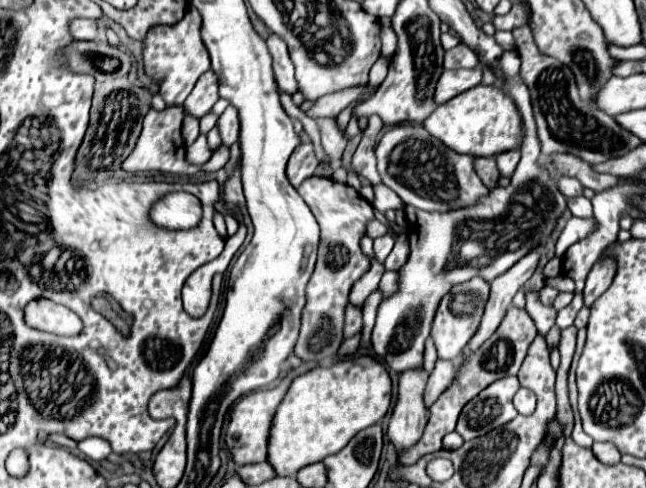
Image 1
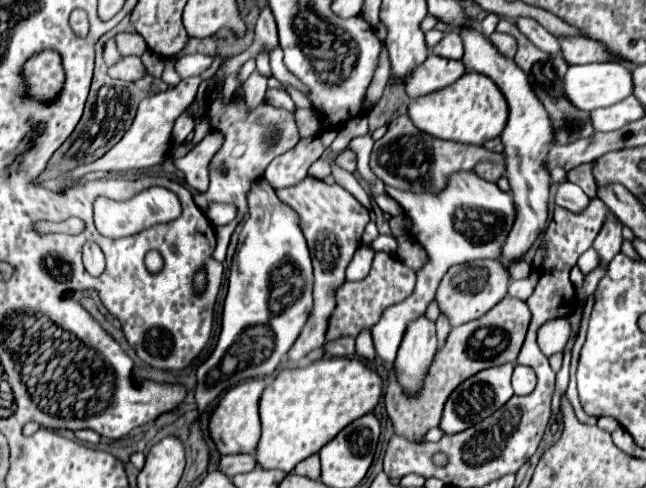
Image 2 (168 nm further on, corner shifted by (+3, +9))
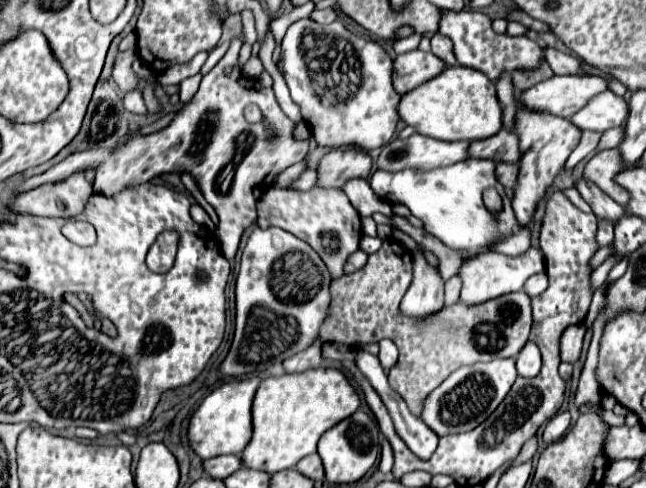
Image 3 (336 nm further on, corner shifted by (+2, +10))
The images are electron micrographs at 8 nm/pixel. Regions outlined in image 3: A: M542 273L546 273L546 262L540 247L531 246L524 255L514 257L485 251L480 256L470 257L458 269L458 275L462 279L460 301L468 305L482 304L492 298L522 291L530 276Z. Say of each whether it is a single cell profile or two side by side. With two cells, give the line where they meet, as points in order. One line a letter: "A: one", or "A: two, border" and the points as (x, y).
A: one

